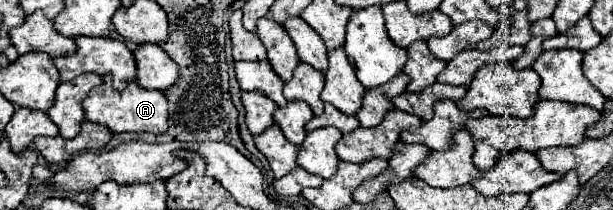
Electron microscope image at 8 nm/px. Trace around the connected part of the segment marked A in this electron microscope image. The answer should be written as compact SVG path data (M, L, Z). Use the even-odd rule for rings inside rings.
M104 77L102 87L94 89L84 99L82 105L84 105L84 111L86 111L86 119L106 125L112 133L122 133L122 131L128 131L128 133L144 133L144 131L148 131L148 133L166 133L166 129L168 129L168 101L166 101L164 93L158 91L158 89L144 89L136 81L130 81L124 87L124 91L116 91L110 83L106 83L106 77Z

